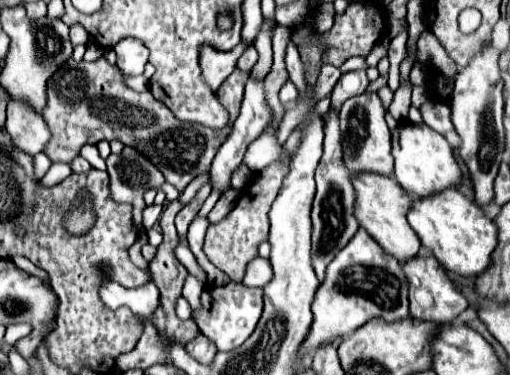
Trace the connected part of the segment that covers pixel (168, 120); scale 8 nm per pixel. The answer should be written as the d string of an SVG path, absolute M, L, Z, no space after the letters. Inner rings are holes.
M73 57L47 81L47 107L43 109L43 117L51 129L53 139L45 147L45 153L51 161L69 163L77 157L79 149L87 143L97 145L101 139L113 141L119 139L123 145L131 145L135 141L145 141L149 149L151 161L165 171L167 183L173 183L179 191L185 189L195 177L209 171L209 165L227 139L233 121L239 115L243 87L249 79L249 71L241 71L239 67L225 79L225 83L217 91L217 99L229 113L229 123L215 131L209 127L189 127L179 121L161 101L157 101L149 91L137 93L123 85L121 71L109 65L103 57L93 63L77 63Z

